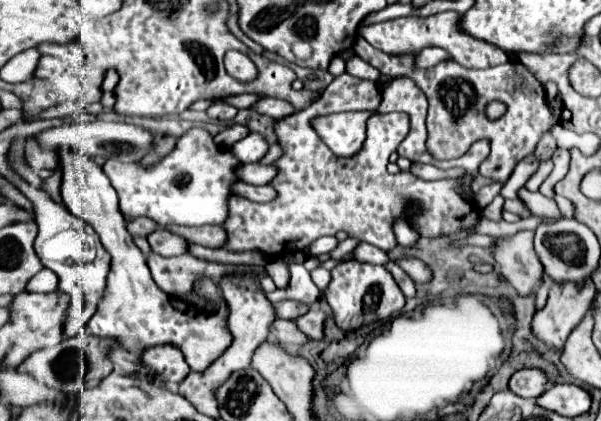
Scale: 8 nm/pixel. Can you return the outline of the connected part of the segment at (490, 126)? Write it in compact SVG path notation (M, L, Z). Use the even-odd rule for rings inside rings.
M357 38L355 54L365 62L371 62L382 74L393 78L408 77L425 92L429 100L427 114L427 152L435 160L451 160L463 156L469 146L479 138L491 140L491 154L481 164L481 176L507 182L515 166L533 154L537 140L553 124L553 114L549 102L545 100L543 84L517 60L487 68L487 70L469 70L455 60L443 60L427 70L413 70L412 54L387 54L367 44L365 38ZM491 100L501 100L507 104L507 112L499 120L489 120L485 116L485 106Z

